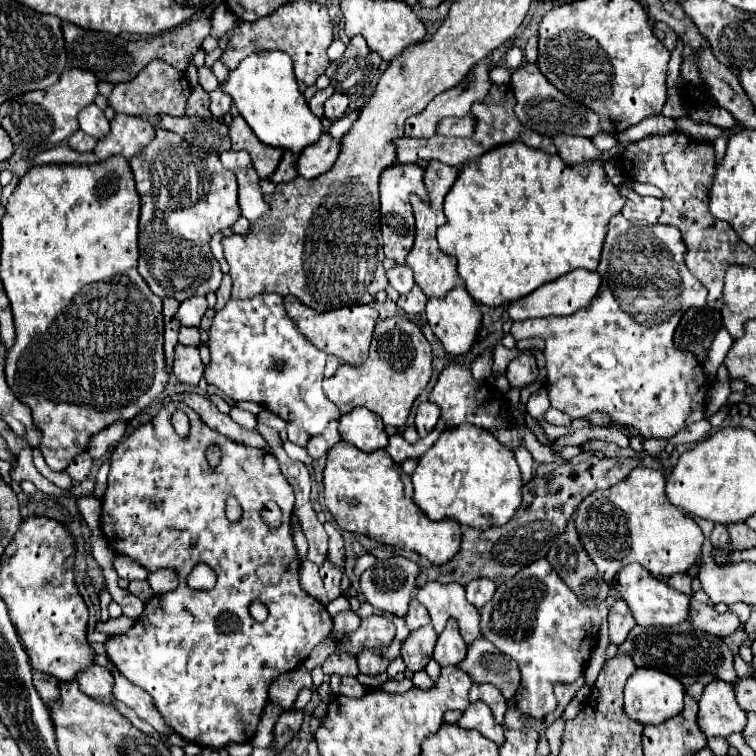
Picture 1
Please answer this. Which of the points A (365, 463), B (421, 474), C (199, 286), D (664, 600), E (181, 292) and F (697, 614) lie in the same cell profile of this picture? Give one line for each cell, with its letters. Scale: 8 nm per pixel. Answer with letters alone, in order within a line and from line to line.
A
B
C E
D
F

